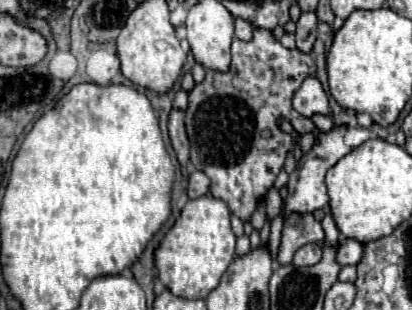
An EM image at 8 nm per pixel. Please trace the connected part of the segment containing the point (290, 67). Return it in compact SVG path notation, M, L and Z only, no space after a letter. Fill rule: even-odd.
M255 29L251 41L233 39L231 45L231 67L227 73L219 73L213 69L207 69L207 75L201 83L197 83L189 91L189 107L185 115L185 127L191 141L191 163L205 171L211 179L211 195L217 199L223 199L231 213L235 213L239 219L247 221L251 213L257 207L257 199L261 199L267 189L273 185L277 173L283 169L287 151L293 151L293 139L291 135L283 133L279 129L279 119L291 121L295 131L301 135L313 131L313 121L303 117L291 107L291 99L301 85L301 81L309 75L315 75L315 61L309 53L303 53L299 49L285 49L275 37L273 31L267 29ZM263 129L271 129L273 137L263 139Z

